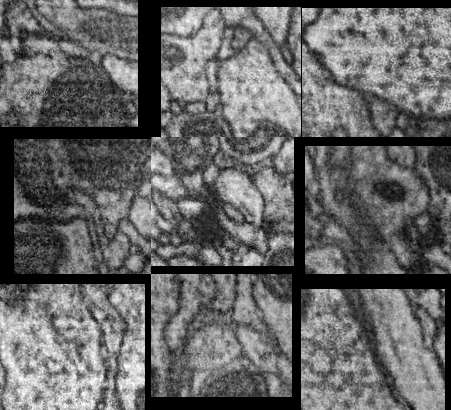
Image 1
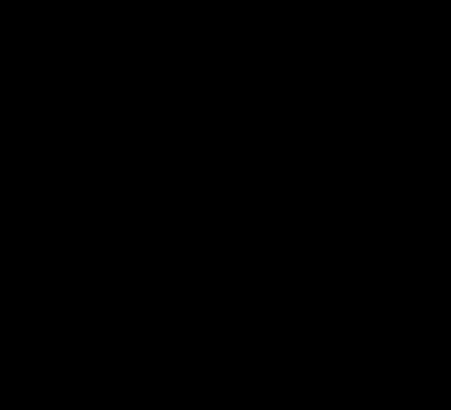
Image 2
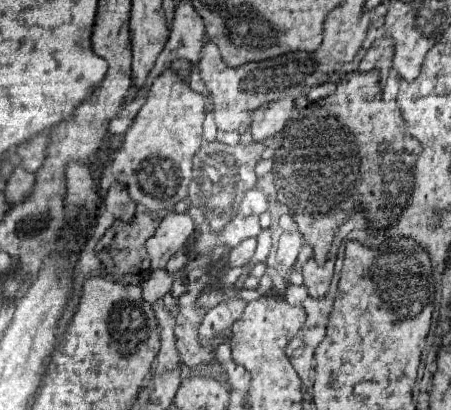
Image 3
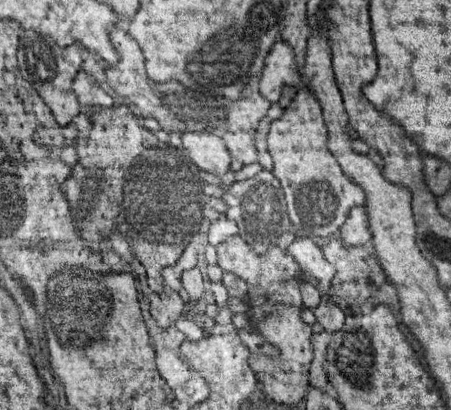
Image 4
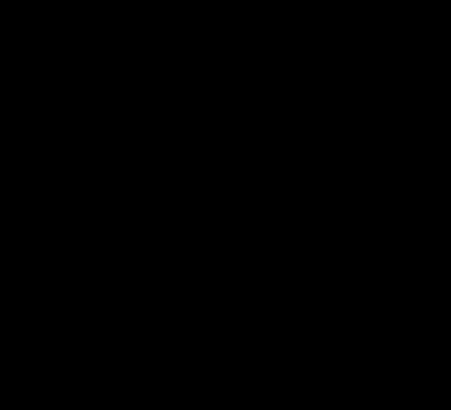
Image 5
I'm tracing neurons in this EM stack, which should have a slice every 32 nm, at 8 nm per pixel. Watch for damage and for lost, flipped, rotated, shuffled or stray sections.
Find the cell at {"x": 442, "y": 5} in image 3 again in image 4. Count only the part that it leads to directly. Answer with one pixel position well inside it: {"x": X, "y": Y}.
{"x": 48, "y": 70}

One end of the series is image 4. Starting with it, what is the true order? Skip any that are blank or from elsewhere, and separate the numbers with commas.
4, 3, 1

